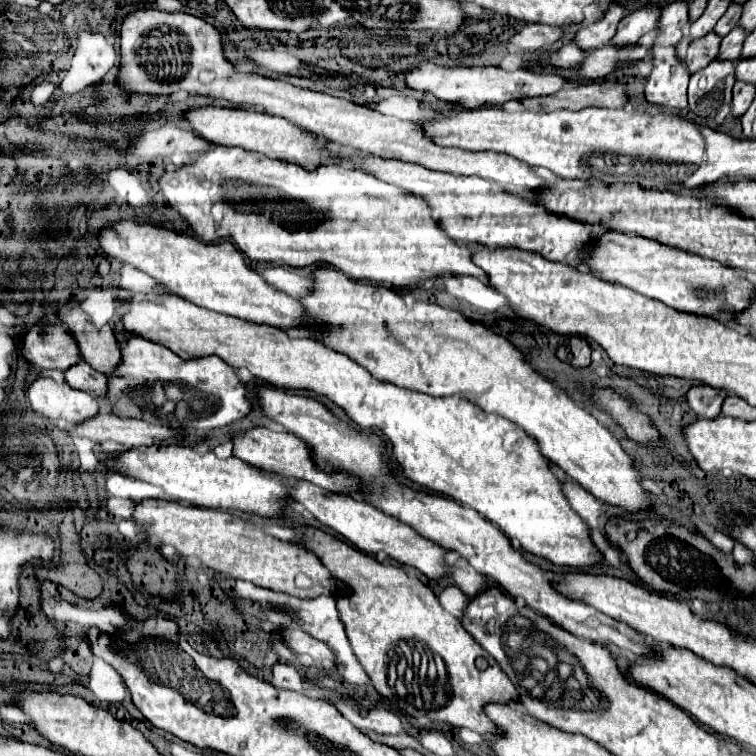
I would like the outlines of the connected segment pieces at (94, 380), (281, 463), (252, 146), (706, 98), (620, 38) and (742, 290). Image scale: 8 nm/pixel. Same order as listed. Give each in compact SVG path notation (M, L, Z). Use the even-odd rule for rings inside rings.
M79 360L79 364L73 364L73 368L67 368L65 380L69 382L69 386L87 390L95 396L103 396L107 392L107 376L93 370L85 360Z
M257 426L257 428L249 428L249 430L239 430L233 436L233 456L241 458L247 464L253 464L257 468L269 470L269 472L277 472L283 474L285 478L299 478L299 480L307 480L319 488L331 490L331 492L341 492L341 494L351 494L359 488L359 482L351 476L345 474L325 474L321 472L313 460L309 458L309 448L295 438L293 434L283 434L283 432L273 432L265 426Z
M201 106L201 108L187 110L185 120L201 138L205 138L211 144L239 146L243 150L265 154L269 158L281 158L281 160L305 164L305 168L315 168L317 164L333 162L333 154L327 148L327 144L321 144L315 138L305 136L299 126L293 126L285 118L267 116L255 110L241 110L241 108Z
M713 60L701 72L695 72L689 82L689 110L701 118L715 116L717 112L731 112L731 90L735 84L735 62L731 60Z
M647 4L643 8L637 8L629 12L617 28L617 34L613 36L611 44L615 46L625 46L637 42L641 36L657 28L657 20L661 18L661 6L657 4Z
M609 230L597 236L597 252L589 256L587 270L601 280L627 286L647 298L665 302L671 308L693 312L693 314L703 314L703 316L715 316L723 324L733 318L733 312L743 310L751 302L753 288L755 288L751 282L737 276L731 268L715 260L701 258L685 250L677 250L673 246L661 244L651 238L629 236L629 234L615 232L615 230ZM699 286L709 290L707 298L695 296L693 290Z

